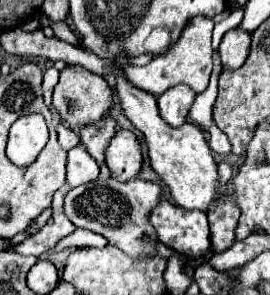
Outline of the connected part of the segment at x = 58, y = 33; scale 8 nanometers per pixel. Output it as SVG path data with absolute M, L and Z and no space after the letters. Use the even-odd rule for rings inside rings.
M51 21L49 23L49 27L53 29L53 33L55 33L55 37L57 39L61 39L61 41L67 41L67 43L71 43L71 45L77 45L79 41L77 41L77 37L75 37L75 33L67 27L67 23L65 21Z

